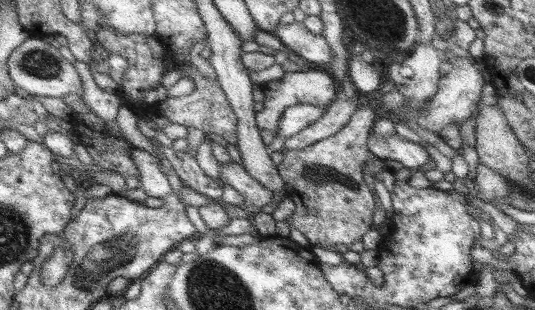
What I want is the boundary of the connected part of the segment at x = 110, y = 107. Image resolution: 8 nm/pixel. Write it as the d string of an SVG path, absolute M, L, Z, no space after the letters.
M76 62L74 68L76 68L76 72L78 72L80 80L82 80L80 98L82 98L84 106L86 106L86 110L90 110L90 114L100 122L114 122L116 116L118 116L118 110L122 106L122 98L118 94L112 96L112 94L106 94L104 90L100 90L94 84L86 64Z

